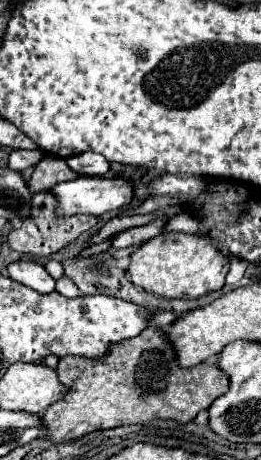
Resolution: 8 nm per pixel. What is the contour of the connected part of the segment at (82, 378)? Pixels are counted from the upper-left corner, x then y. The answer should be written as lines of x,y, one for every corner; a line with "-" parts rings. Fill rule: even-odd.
146,327
136,339
124,339
112,345
102,359
86,359
86,357
62,357
58,363
58,379
70,387
64,399
56,401
48,407
42,417
42,423
50,429
50,439
54,443
74,441
86,433
98,429
112,429
120,425
134,425
134,423
148,423
152,419
176,419
180,423
192,421
200,411
208,409
212,401
224,395
230,387
228,375
216,363
200,363
196,367
180,367
176,359
176,349
172,347
168,335
158,327

